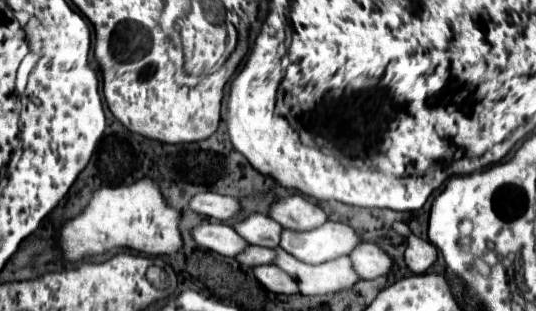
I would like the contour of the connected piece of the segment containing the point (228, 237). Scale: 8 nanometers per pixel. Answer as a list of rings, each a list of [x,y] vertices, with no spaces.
[[[203,219],[191,229],[191,237],[197,245],[225,257],[235,257],[247,247],[247,243],[233,231],[233,227],[221,221]]]

